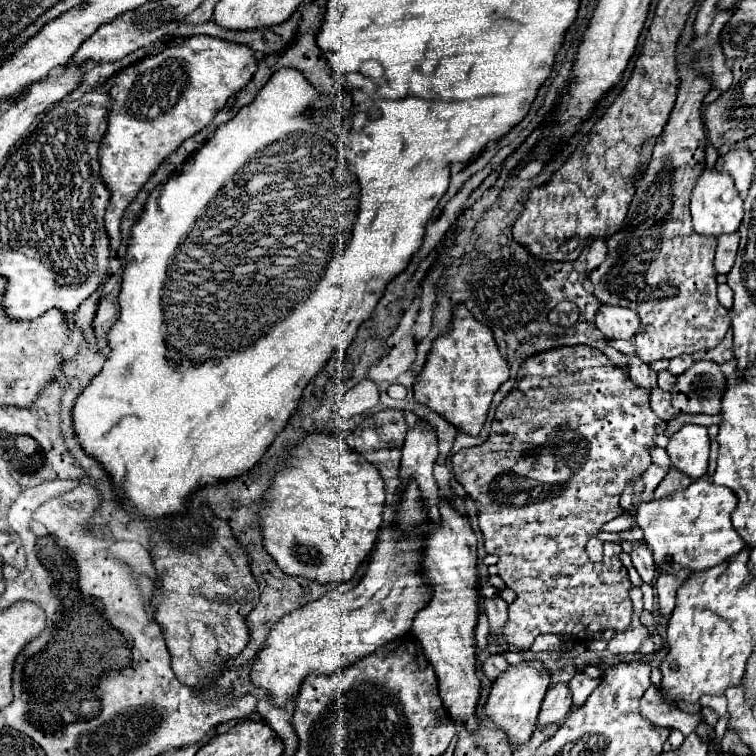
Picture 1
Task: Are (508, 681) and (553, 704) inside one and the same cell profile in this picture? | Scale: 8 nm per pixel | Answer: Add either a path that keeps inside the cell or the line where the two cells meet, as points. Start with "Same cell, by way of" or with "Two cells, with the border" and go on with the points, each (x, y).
Two cells, with the border (538, 727), (538, 715), (541, 711), (541, 706), (543, 700), (545, 699), (547, 690), (549, 689), (549, 686), (552, 683)

